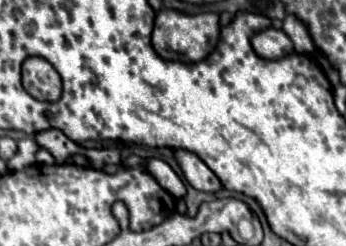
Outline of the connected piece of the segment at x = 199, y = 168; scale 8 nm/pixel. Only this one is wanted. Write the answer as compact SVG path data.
M175 150L175 158L177 158L187 182L195 190L209 192L209 194L215 194L215 192L223 190L221 180L209 170L209 166L197 154L187 152L187 150Z

